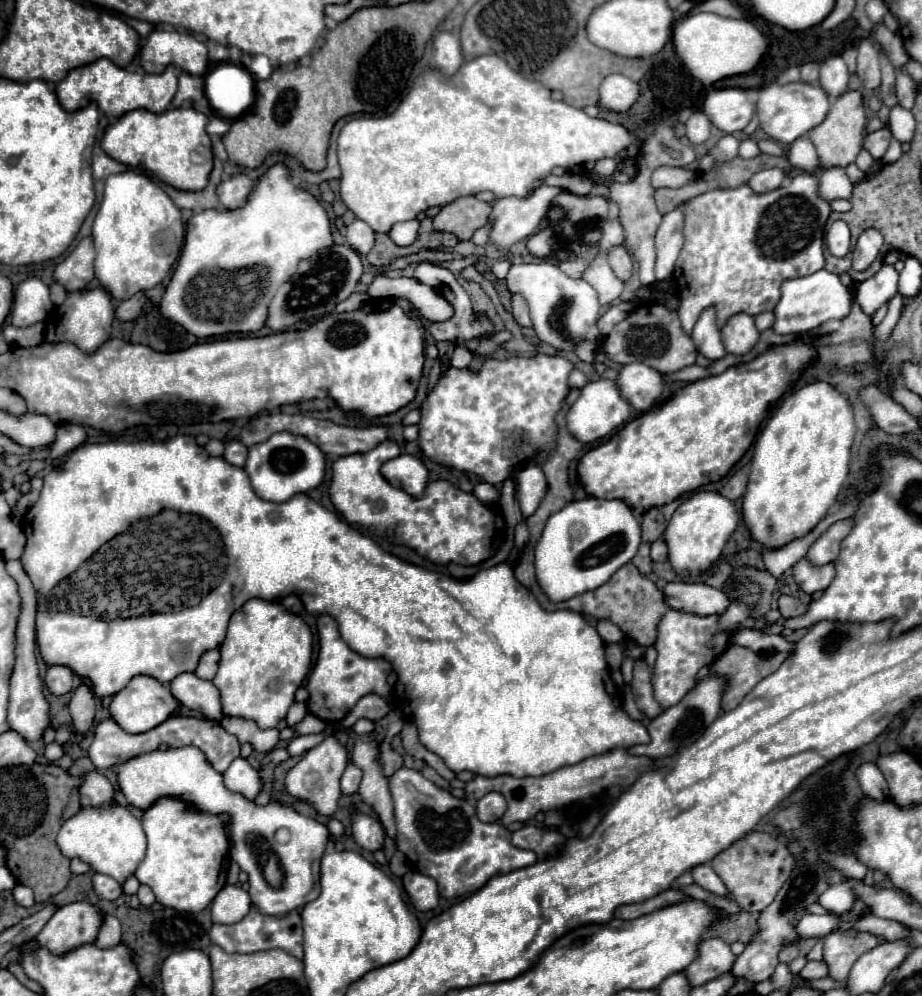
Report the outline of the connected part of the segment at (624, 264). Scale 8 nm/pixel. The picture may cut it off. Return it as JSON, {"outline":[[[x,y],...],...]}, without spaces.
{"outline":[[[614,246],[610,252],[608,252],[608,262],[614,270],[614,274],[618,278],[630,278],[632,274],[632,260],[630,256],[626,254],[626,250],[622,246]]]}

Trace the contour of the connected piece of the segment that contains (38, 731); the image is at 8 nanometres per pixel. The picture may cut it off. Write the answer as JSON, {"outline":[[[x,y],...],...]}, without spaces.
{"outline":[[[10,560],[6,562],[6,570],[8,574],[18,582],[20,586],[20,596],[22,596],[22,612],[20,612],[20,620],[18,620],[18,630],[16,630],[16,640],[18,640],[18,648],[16,648],[16,664],[14,664],[14,672],[12,672],[12,682],[10,682],[10,708],[8,708],[8,722],[12,726],[12,730],[18,730],[18,734],[22,734],[28,742],[34,742],[38,738],[42,738],[46,726],[50,724],[50,704],[46,702],[46,696],[42,692],[42,680],[38,678],[38,668],[36,668],[36,656],[34,656],[34,616],[36,616],[36,592],[34,586],[26,574],[26,570],[22,568],[20,560]]]}

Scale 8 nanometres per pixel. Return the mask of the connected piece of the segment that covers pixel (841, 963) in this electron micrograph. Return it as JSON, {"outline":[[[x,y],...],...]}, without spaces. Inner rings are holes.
{"outline":[[[854,930],[834,932],[824,938],[824,960],[830,966],[834,980],[844,980],[850,974],[854,962],[878,946],[878,938],[872,934],[858,934]]]}

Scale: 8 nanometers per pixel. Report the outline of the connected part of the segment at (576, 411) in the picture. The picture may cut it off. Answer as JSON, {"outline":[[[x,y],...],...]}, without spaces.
{"outline":[[[598,378],[598,380],[592,380],[588,382],[584,388],[582,388],[582,394],[580,398],[572,404],[572,408],[568,410],[566,414],[566,422],[568,422],[568,430],[570,434],[574,434],[580,442],[584,444],[590,444],[590,442],[596,442],[608,434],[612,434],[616,428],[620,428],[626,418],[630,416],[630,410],[632,406],[628,404],[628,400],[620,394],[618,386],[614,380],[606,380],[606,378]]]}

